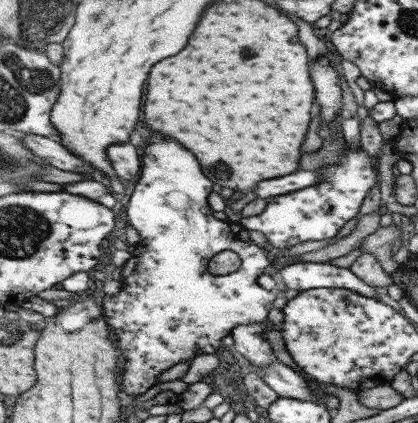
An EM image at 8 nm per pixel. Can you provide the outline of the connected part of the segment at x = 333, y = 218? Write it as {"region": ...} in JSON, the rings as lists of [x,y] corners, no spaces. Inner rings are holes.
{"region":[[[345,145],[339,155],[339,161],[337,161],[337,163],[319,167],[318,171],[323,174],[323,179],[321,179],[317,185],[311,185],[311,187],[307,187],[307,189],[293,191],[293,193],[285,193],[285,195],[271,197],[271,201],[266,203],[261,213],[253,217],[240,218],[239,227],[247,231],[259,231],[259,233],[262,233],[263,236],[267,238],[267,242],[271,244],[271,246],[278,247],[279,249],[287,249],[306,241],[331,239],[337,235],[347,221],[353,219],[353,217],[359,213],[359,207],[365,195],[377,183],[377,173],[373,171],[373,166],[377,165],[378,159],[371,159],[361,146],[351,149]]]}

